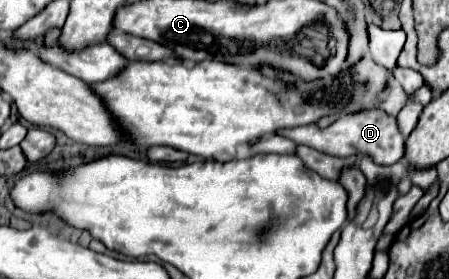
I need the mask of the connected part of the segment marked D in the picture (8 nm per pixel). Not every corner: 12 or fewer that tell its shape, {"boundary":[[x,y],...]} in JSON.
{"boundary":[[379,108],[343,114],[327,128],[283,128],[297,144],[339,158],[399,162],[405,138]]}

